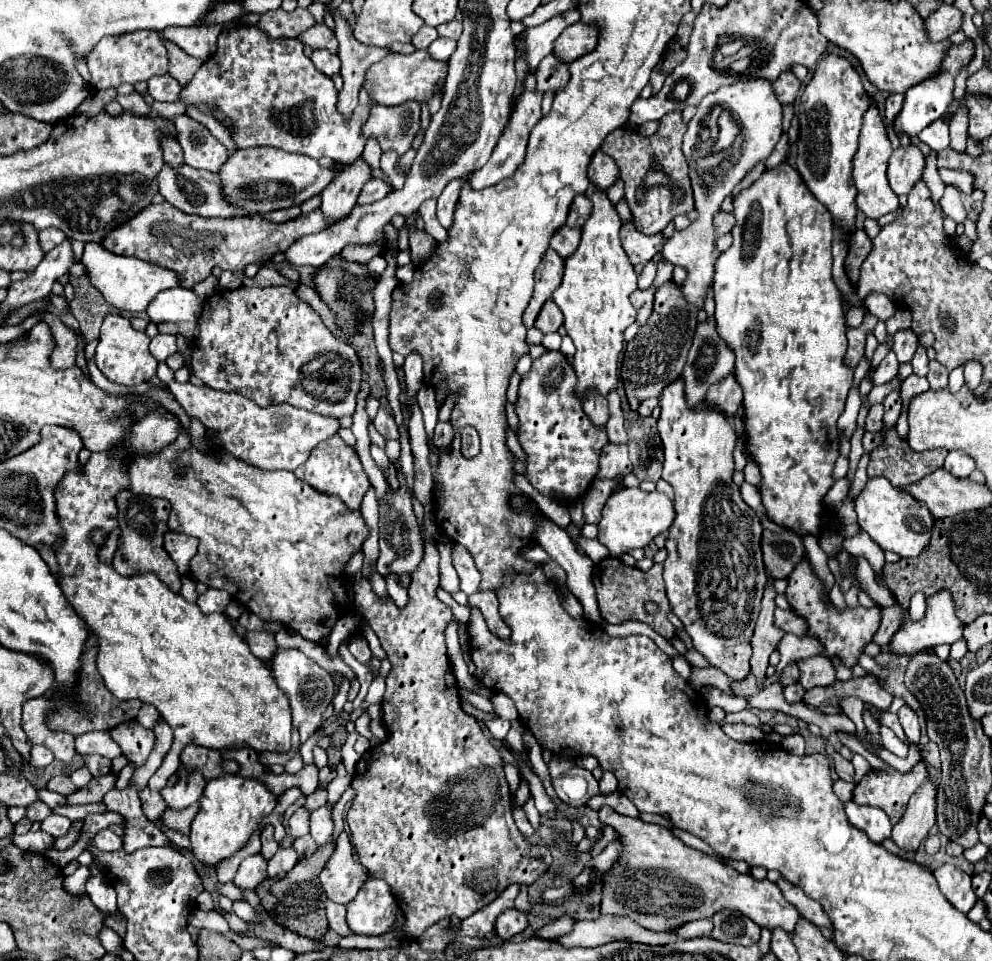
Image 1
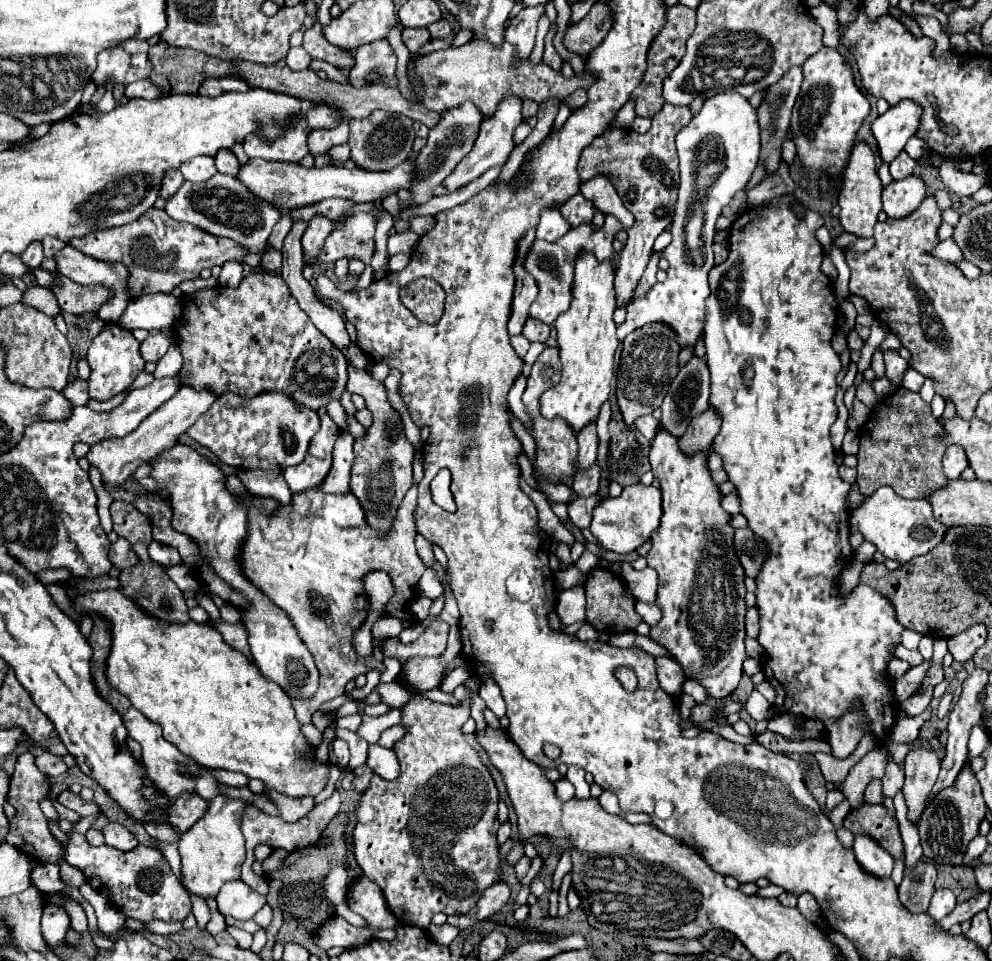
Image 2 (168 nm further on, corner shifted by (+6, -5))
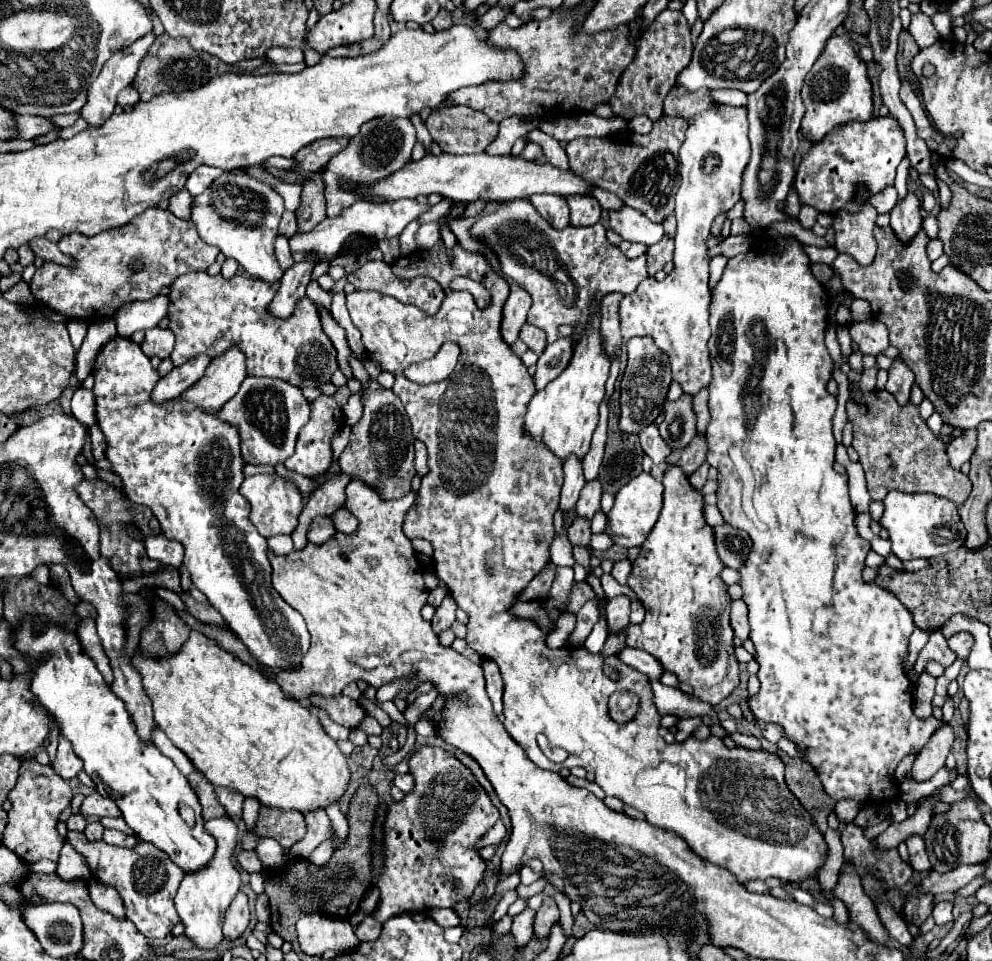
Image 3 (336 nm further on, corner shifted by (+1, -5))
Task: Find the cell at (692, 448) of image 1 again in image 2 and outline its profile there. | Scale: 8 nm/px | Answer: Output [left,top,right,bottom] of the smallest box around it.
[646,430,746,700]

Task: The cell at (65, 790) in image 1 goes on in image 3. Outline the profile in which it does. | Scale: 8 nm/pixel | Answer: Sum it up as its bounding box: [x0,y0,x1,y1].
[79,794,119,818]

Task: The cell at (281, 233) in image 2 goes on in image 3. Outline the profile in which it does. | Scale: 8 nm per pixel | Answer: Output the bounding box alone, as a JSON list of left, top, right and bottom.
[275,236,293,270]

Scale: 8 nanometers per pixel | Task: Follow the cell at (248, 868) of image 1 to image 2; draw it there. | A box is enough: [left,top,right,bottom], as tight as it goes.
[216,880,266,920]

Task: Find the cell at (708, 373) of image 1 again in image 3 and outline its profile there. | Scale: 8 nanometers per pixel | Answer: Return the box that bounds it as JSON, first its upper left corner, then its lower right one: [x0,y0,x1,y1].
[659,394,697,448]

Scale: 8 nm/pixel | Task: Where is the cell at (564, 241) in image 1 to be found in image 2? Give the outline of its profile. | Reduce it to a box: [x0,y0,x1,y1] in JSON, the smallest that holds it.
[536,206,570,242]

